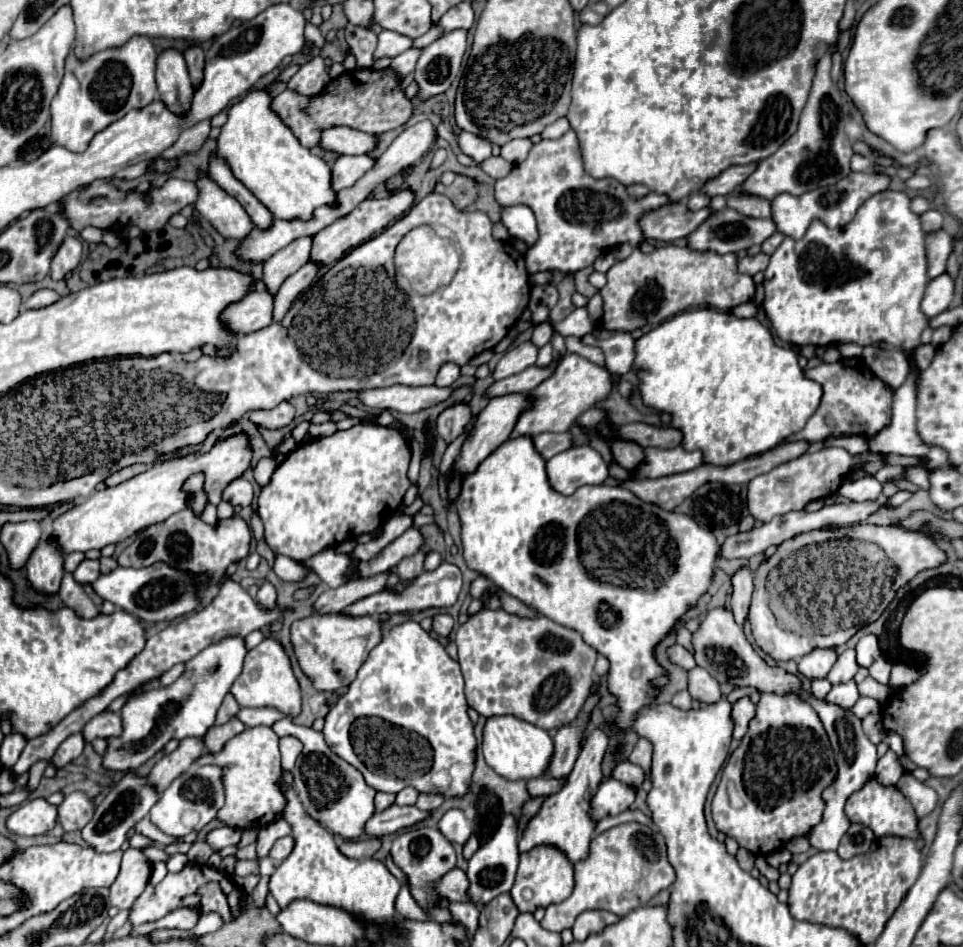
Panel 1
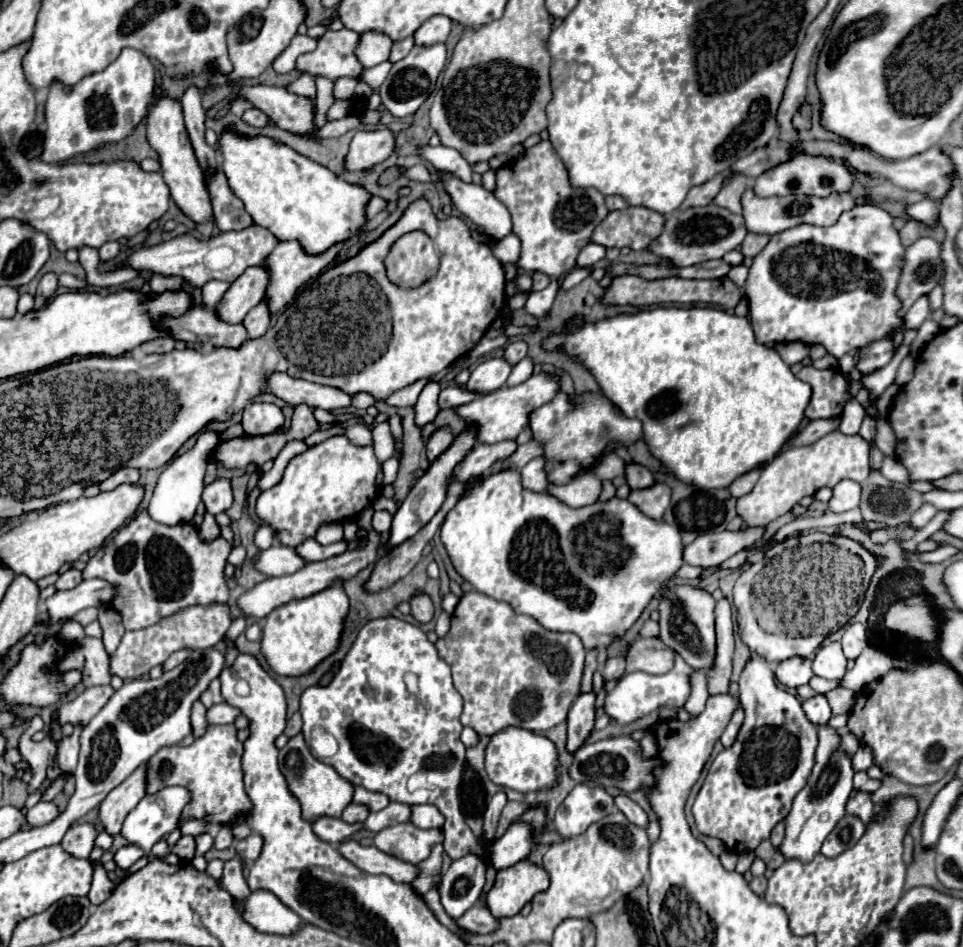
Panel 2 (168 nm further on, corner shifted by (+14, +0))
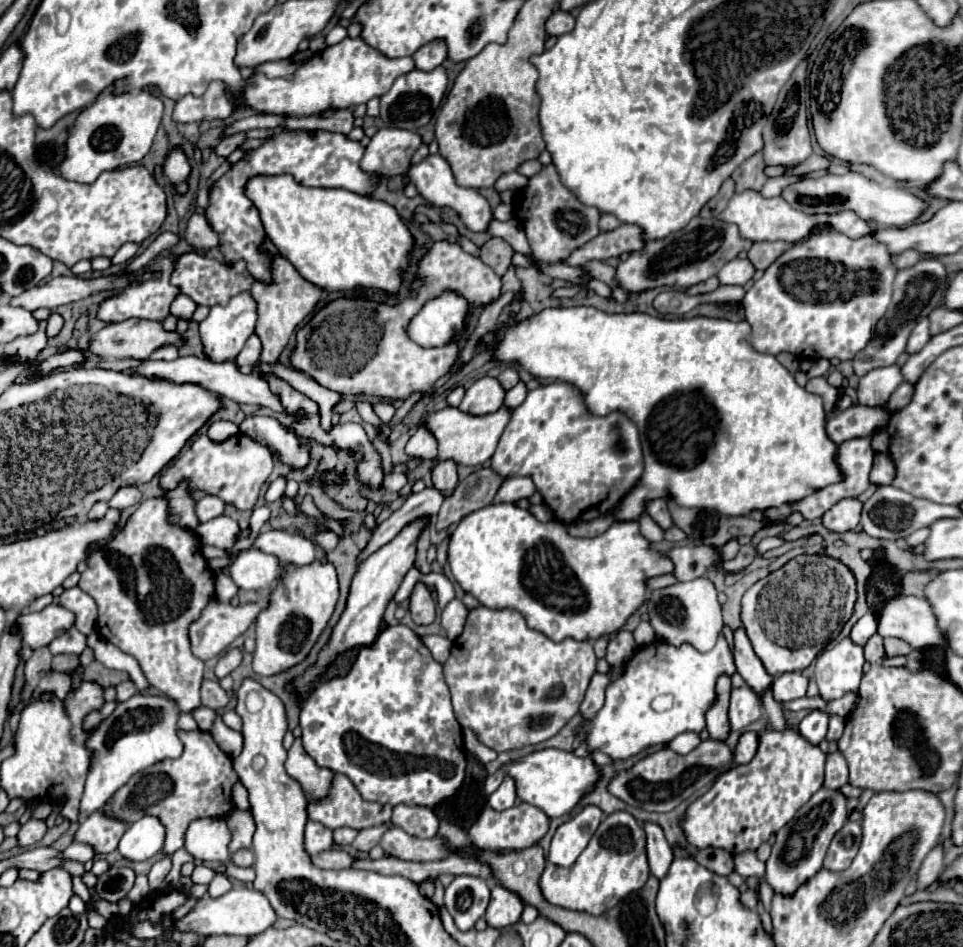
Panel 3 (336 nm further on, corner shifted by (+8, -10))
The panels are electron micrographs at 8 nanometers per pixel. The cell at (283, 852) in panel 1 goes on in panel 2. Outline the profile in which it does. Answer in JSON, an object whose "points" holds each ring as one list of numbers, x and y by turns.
{"points":[[250,833,246,839,236,841,236,853,244,861,244,867,248,867,248,869,250,869,252,861,256,861,256,857,260,855,260,849,262,849,262,841,260,841,258,833]]}

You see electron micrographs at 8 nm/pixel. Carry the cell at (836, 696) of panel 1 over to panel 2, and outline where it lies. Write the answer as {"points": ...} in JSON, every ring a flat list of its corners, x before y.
{"points":[[816,695,816,697,808,699,808,701,802,701,802,709,804,709,806,717,808,717,814,725,824,725,824,723,828,723,828,719,832,717,830,705,828,705,828,701,826,701,824,695]]}

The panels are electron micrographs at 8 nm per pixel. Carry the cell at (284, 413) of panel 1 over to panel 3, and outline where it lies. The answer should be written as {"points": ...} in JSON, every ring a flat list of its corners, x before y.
{"points":[[254,415,244,419,240,425,240,431,254,439,256,443,268,447,274,455,278,455,282,461,290,461,290,467,304,467,308,463,308,447,298,445,298,439,294,431,288,431,286,425,282,425,276,417,262,417]]}

